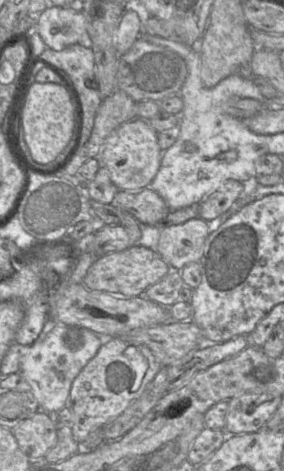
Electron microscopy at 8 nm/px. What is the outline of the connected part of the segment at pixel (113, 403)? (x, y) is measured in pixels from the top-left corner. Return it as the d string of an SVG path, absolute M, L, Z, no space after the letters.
M119 337L105 338L96 355L72 382L65 407L73 417L72 434L82 443L88 434L115 419L137 398L154 379L161 365L142 344L132 344Z

